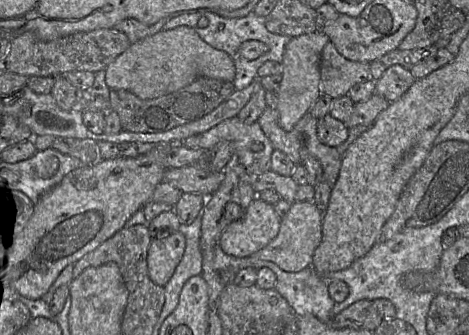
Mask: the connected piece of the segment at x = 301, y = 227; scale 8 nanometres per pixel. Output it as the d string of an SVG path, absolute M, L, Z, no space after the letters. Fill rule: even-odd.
M295 202L283 216L281 226L276 238L261 252L257 253L250 261L244 263L262 263L269 268L270 264L276 264L282 271L292 273L299 272L312 264L313 255L322 239L323 211L313 202Z

